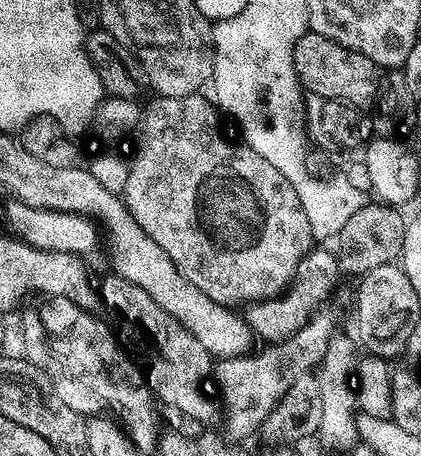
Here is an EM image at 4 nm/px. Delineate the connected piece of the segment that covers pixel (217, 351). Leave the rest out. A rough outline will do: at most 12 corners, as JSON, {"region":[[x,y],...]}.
{"region":[[51,167],[50,207],[109,229],[114,272],[210,355],[252,350],[244,318],[183,278],[88,168]]}

